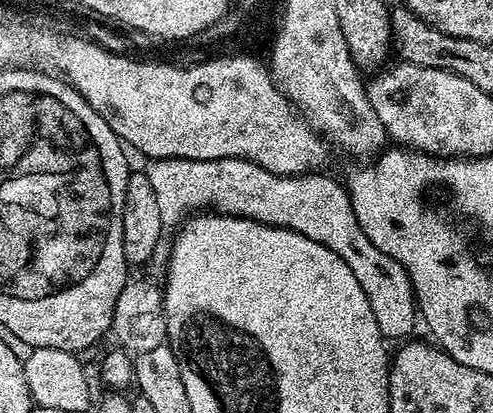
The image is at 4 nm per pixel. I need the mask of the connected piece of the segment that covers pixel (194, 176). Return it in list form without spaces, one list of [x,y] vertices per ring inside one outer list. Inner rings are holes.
[[[157,159],[147,165],[146,174],[150,185],[154,185],[158,213],[162,213],[165,228],[183,224],[193,213],[209,211],[240,215],[267,227],[285,227],[294,233],[302,233],[302,237],[310,237],[310,241],[334,249],[334,253],[350,265],[354,277],[358,277],[362,285],[362,293],[366,293],[370,301],[370,309],[374,309],[374,321],[378,321],[378,329],[385,340],[407,340],[416,323],[418,327],[412,282],[394,257],[386,257],[386,253],[378,250],[366,233],[362,233],[358,217],[354,217],[348,188],[341,180],[339,183],[328,175],[320,175],[324,173],[275,175],[249,159]]]

